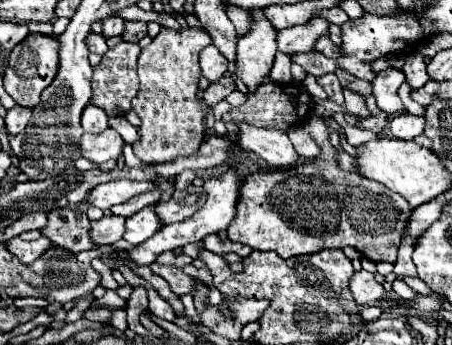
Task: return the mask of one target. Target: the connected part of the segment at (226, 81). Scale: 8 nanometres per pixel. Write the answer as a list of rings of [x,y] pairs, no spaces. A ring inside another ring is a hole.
[[[221,77],[221,81],[211,83],[209,89],[203,91],[203,103],[205,103],[207,107],[213,107],[213,105],[217,105],[219,101],[223,101],[229,93],[233,93],[235,89],[237,89],[237,85],[235,85],[233,77]]]

